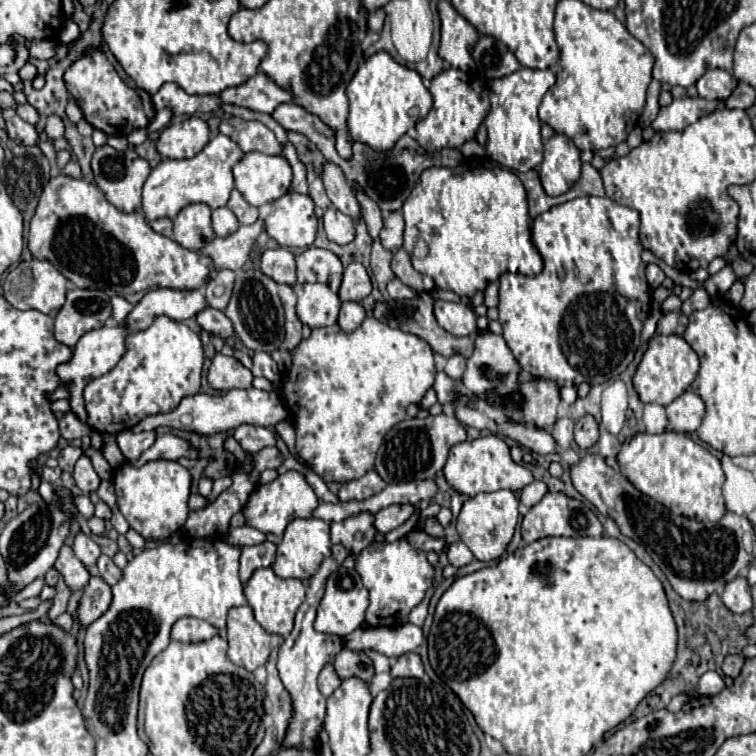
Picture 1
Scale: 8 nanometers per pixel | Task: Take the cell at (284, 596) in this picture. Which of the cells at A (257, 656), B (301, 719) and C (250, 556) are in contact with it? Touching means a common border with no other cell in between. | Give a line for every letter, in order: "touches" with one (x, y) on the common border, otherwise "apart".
A: touches (257, 620)
B: touches (295, 613)
C: touches (256, 570)

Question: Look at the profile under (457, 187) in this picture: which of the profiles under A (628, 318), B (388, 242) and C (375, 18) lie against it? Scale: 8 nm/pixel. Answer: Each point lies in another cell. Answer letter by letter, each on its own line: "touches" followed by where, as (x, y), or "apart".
A: touches (539, 254)
B: touches (404, 228)
C: apart

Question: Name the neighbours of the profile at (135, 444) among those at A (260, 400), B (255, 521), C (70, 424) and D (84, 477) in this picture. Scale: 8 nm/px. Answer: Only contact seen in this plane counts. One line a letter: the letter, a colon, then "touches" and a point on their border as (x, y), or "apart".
A: touches (143, 430)
B: apart
C: apart
D: apart

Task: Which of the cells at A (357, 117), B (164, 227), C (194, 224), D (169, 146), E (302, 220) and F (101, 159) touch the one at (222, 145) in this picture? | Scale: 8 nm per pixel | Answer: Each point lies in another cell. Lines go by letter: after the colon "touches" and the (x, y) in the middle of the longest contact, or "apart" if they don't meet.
A: apart
B: touches (160, 218)
C: touches (191, 203)
D: touches (188, 157)
E: apart
F: touches (142, 188)

